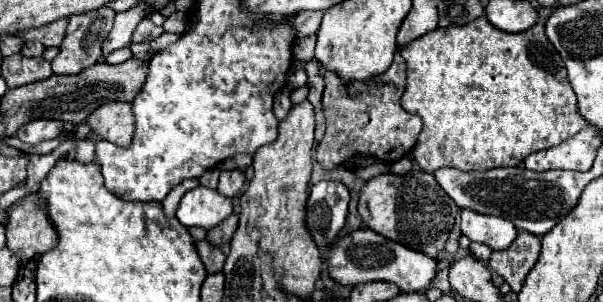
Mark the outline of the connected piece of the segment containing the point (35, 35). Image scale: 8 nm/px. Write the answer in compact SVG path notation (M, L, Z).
M58 19L56 23L50 23L46 27L40 27L40 29L32 29L32 31L26 31L22 37L26 41L40 41L44 43L46 47L58 47L66 35L66 27L68 27L68 19Z

